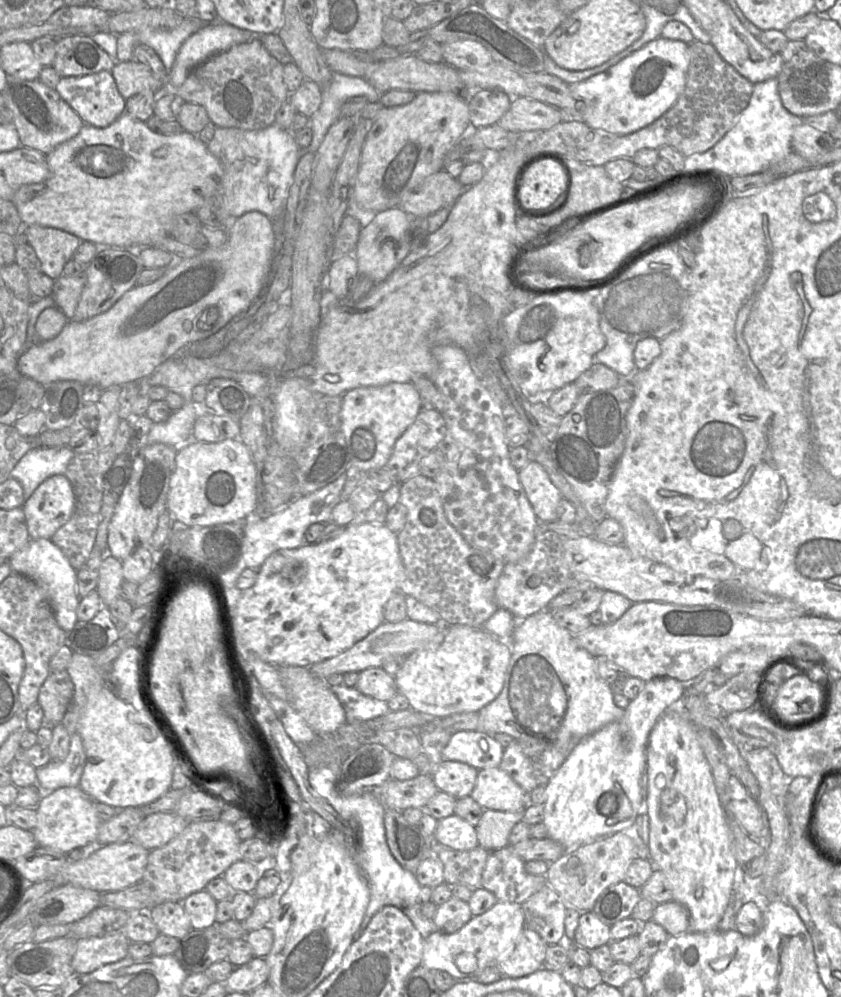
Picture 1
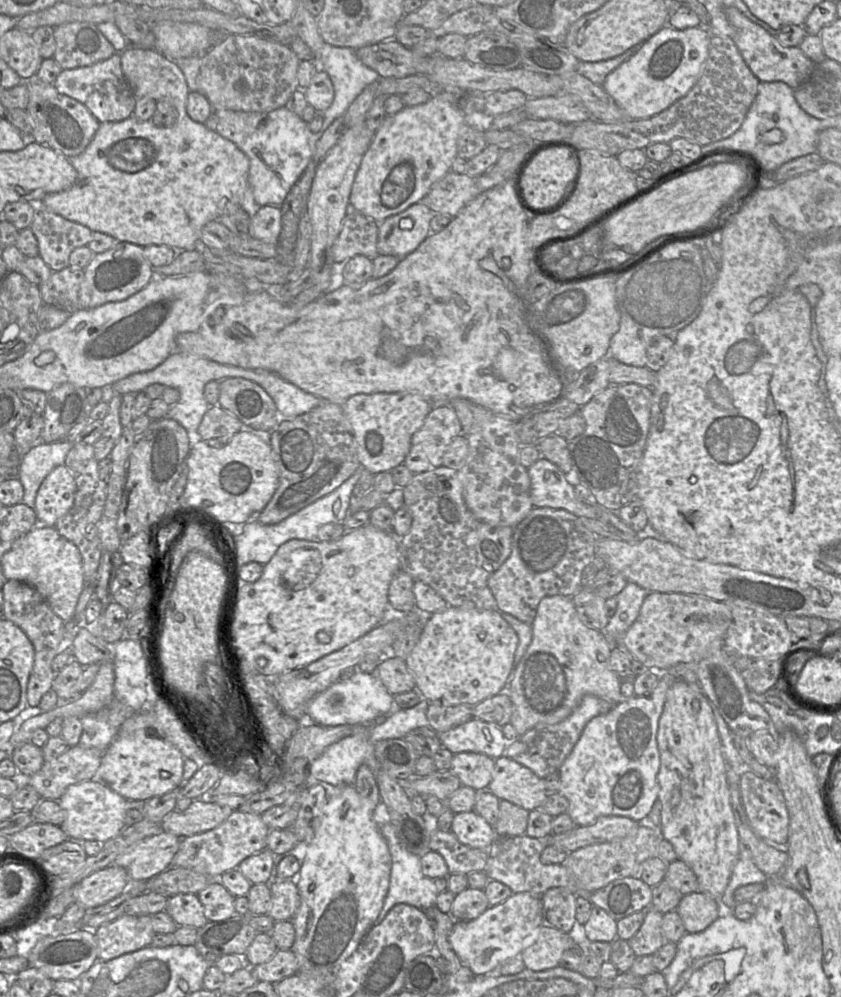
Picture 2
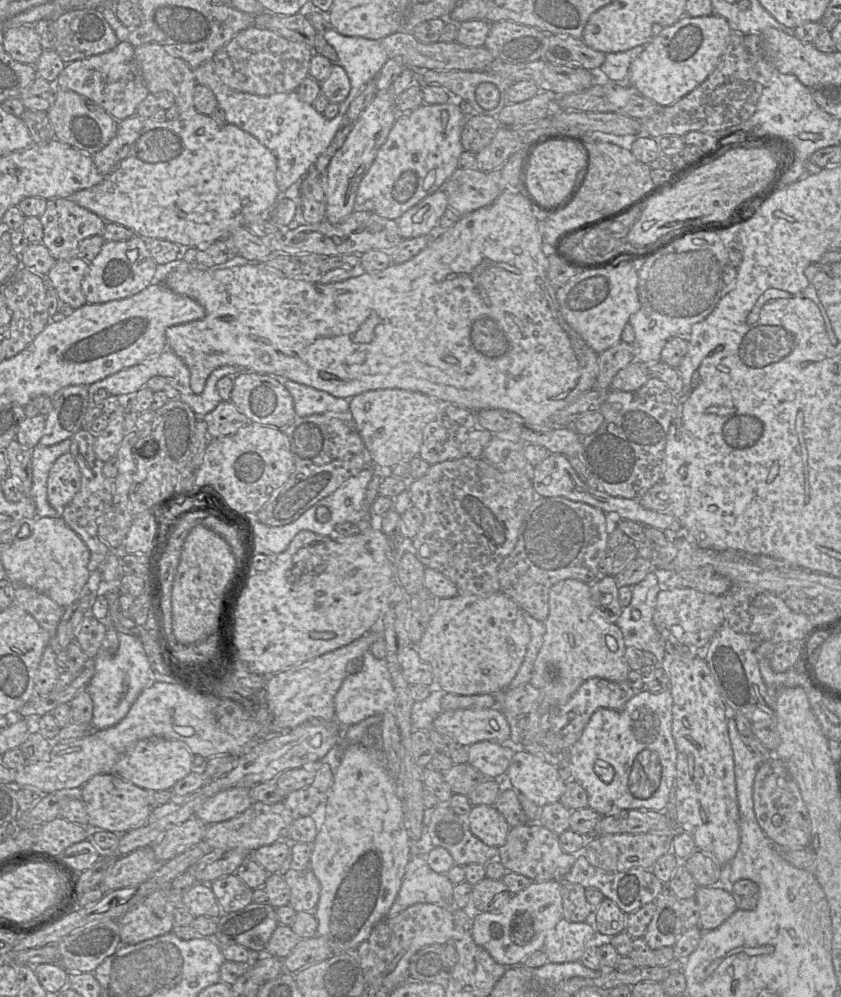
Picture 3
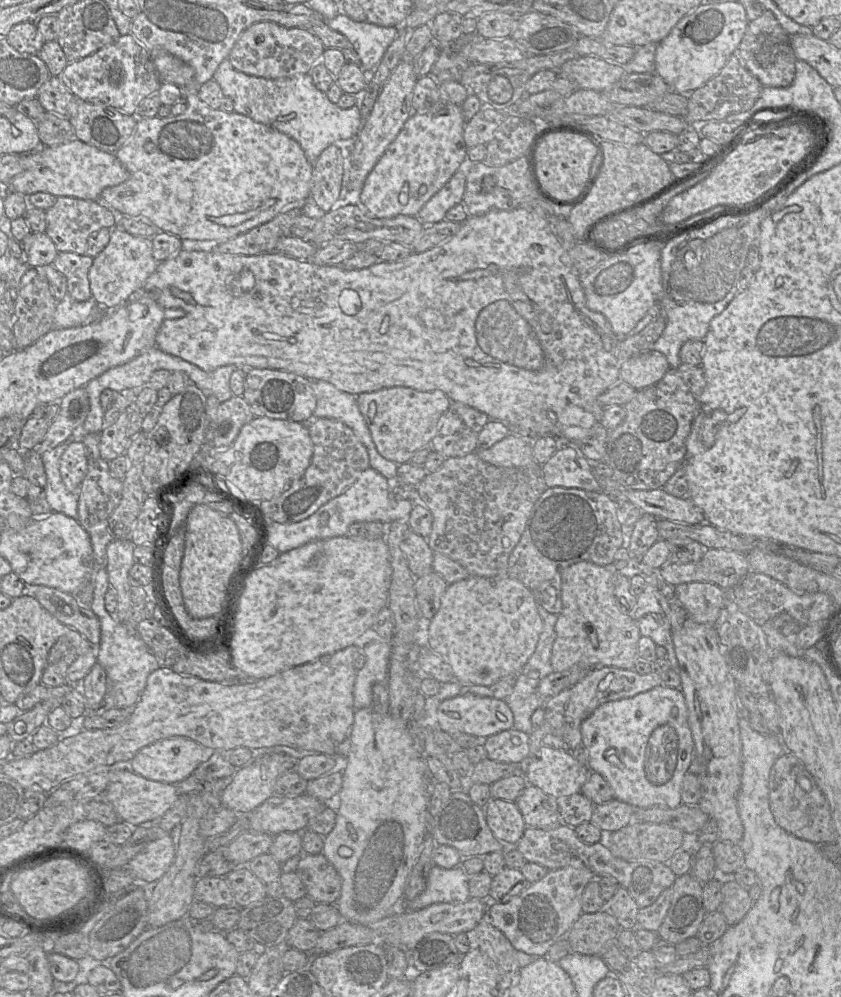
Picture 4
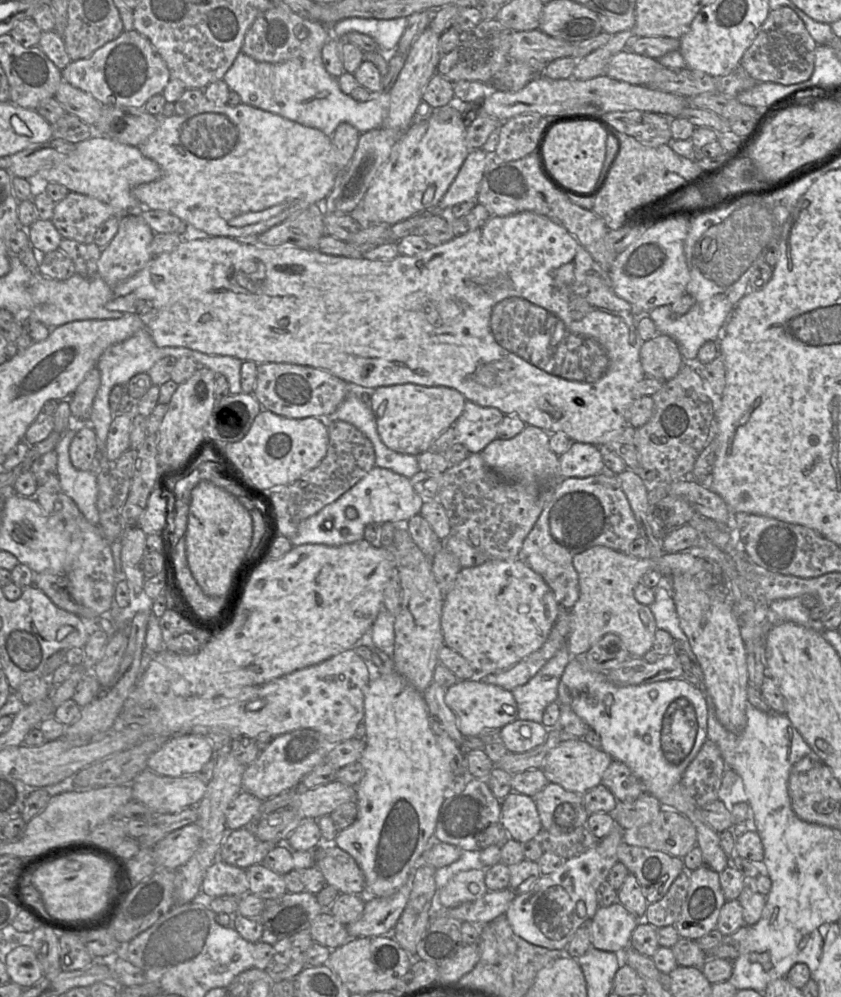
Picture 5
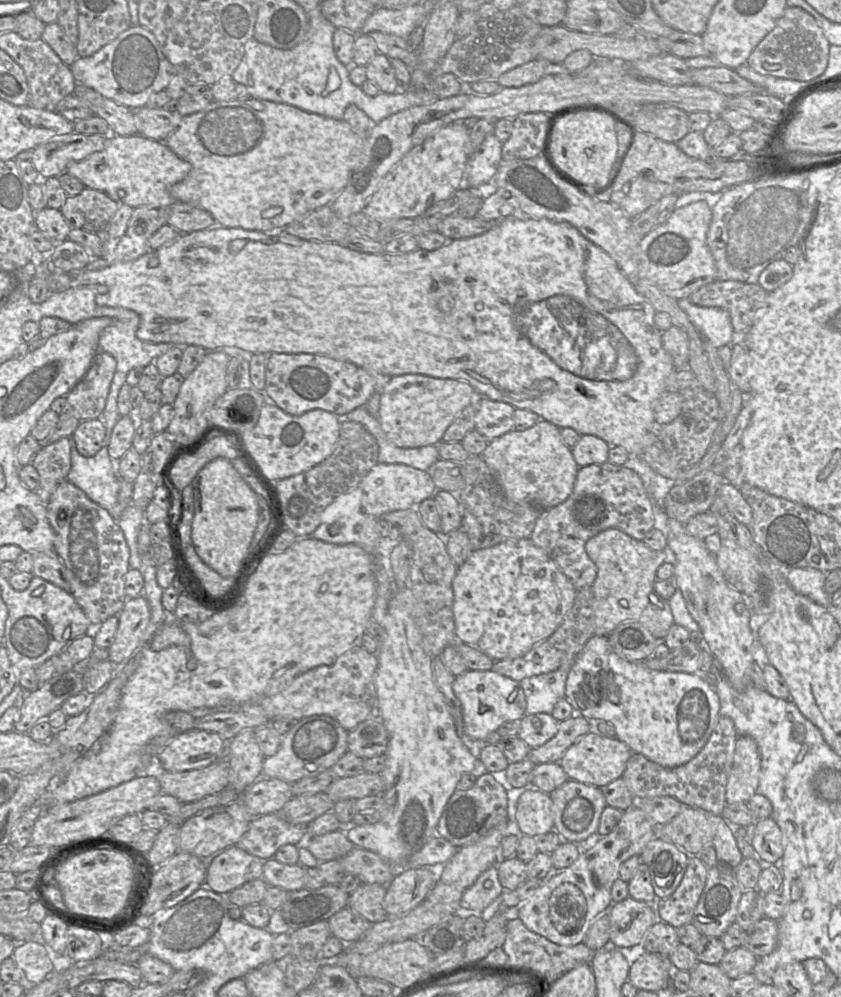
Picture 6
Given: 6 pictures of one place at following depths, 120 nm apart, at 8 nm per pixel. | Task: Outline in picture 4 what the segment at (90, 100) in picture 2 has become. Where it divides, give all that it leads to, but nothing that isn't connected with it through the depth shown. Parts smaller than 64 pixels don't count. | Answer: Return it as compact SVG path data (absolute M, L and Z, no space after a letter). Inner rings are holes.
M121 35L113 44L107 45L81 60L68 62L59 75L66 88L80 100L99 100L127 115L138 116L141 102L158 93L162 81L152 61L152 54L131 35Z

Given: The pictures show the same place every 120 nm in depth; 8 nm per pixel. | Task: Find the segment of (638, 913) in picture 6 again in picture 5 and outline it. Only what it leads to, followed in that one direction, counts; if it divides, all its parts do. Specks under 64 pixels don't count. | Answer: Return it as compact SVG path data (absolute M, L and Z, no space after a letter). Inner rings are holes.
M619 902L608 907L599 907L591 919L593 948L613 953L627 949L638 924L639 919Z

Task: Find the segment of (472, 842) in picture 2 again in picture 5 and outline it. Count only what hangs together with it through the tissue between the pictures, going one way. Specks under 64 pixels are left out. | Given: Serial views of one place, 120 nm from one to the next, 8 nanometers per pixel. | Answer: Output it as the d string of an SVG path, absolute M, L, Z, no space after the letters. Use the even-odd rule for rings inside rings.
M511 792L501 800L501 823L508 837L525 843L542 828L533 797Z

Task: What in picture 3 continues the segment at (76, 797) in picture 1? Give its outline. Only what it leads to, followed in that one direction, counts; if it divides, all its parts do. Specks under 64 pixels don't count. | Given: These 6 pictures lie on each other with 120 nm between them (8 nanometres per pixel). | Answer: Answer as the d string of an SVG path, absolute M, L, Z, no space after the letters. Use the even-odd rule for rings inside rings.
M99 774L89 779L80 791L88 815L87 828L102 829L118 834L145 824L152 810L152 792L128 782L116 774Z

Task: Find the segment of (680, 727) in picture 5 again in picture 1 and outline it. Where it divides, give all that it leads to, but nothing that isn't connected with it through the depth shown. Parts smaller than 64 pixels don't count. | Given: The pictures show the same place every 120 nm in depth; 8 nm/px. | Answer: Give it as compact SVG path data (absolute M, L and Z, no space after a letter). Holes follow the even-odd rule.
M668 677L646 681L639 694L629 701L620 719L585 737L572 749L545 784L542 823L549 838L566 849L572 849L626 830L634 824L644 807L646 749L650 732L658 718L677 705L684 695L684 687L684 683Z

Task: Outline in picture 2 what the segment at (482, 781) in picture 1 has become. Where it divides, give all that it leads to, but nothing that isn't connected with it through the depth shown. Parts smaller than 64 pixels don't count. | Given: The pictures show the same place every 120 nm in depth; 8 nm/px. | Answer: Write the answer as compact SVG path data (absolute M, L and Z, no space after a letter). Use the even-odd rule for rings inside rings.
M507 756L495 760L492 780L484 790L528 812L541 807L548 795L543 778Z

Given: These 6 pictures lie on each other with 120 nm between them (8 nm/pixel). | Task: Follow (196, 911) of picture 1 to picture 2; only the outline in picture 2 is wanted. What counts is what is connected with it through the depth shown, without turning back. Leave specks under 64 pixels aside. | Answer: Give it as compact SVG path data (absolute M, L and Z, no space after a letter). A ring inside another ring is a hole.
M218 880L212 881L197 896L208 922L223 921L236 914L235 897Z

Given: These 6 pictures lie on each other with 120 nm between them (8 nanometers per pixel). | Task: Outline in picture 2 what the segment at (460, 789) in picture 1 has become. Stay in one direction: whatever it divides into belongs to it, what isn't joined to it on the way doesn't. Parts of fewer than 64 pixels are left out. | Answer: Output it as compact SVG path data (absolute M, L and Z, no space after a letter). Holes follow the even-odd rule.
M462 752L453 756L449 770L459 778L462 786L478 792L490 784L494 765L495 760L485 754Z

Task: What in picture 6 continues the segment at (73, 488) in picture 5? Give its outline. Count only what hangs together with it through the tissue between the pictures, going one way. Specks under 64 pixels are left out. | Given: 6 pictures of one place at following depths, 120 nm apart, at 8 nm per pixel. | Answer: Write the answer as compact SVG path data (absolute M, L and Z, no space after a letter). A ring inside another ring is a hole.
M71 438L71 469L67 481L80 488L118 521L122 512L118 502L117 461L111 459L106 447L92 457L83 457Z

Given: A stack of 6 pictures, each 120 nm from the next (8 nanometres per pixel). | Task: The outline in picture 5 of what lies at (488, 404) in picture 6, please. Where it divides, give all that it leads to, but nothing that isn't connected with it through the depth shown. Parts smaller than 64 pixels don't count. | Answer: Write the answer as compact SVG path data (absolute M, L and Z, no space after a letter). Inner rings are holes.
M467 401L453 427L457 443L463 444L472 453L481 451L497 439L497 428L505 415L497 408L483 407Z

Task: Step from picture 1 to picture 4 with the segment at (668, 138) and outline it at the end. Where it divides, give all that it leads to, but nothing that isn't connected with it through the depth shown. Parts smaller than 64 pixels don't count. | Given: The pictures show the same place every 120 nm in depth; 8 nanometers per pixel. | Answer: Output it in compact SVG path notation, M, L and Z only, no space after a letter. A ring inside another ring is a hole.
M736 49L725 66L703 86L688 94L688 106L685 118L692 127L698 127L706 121L722 121L726 117L751 109L759 98L763 85L743 65Z

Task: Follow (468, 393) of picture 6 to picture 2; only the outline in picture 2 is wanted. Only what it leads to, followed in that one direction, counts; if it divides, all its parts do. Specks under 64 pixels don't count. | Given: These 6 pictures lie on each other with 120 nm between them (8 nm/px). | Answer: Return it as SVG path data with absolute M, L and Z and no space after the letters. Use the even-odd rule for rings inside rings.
M410 392L356 394L343 403L356 442L361 466L373 474L389 471L403 464L411 448L412 436L431 411L431 402Z

